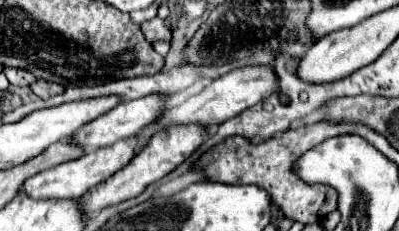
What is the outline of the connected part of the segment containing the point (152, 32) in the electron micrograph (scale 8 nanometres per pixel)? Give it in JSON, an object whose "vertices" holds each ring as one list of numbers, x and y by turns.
{"vertices":[[159,17,151,19,151,23,143,23,141,31,143,31,143,35,145,35,145,39,149,43,155,43,155,41,171,41,171,29,165,27,165,23]]}

